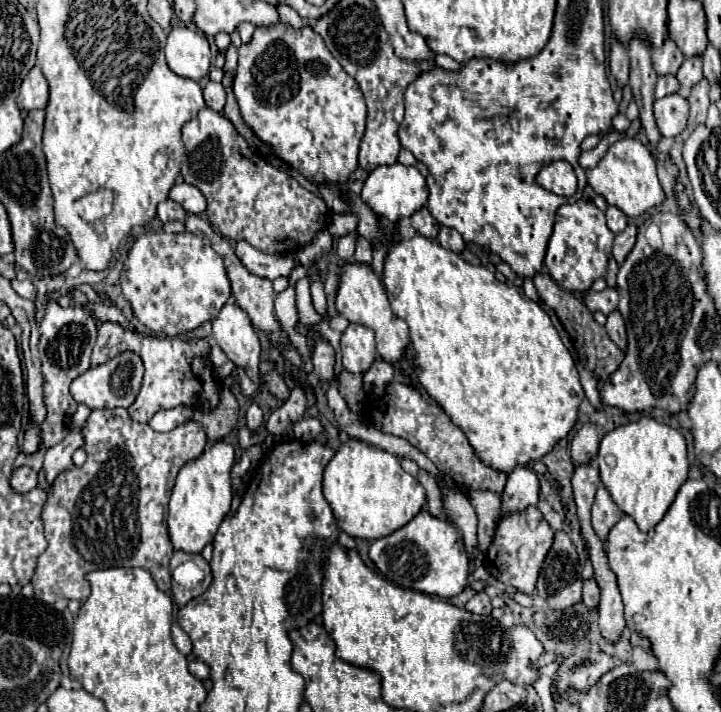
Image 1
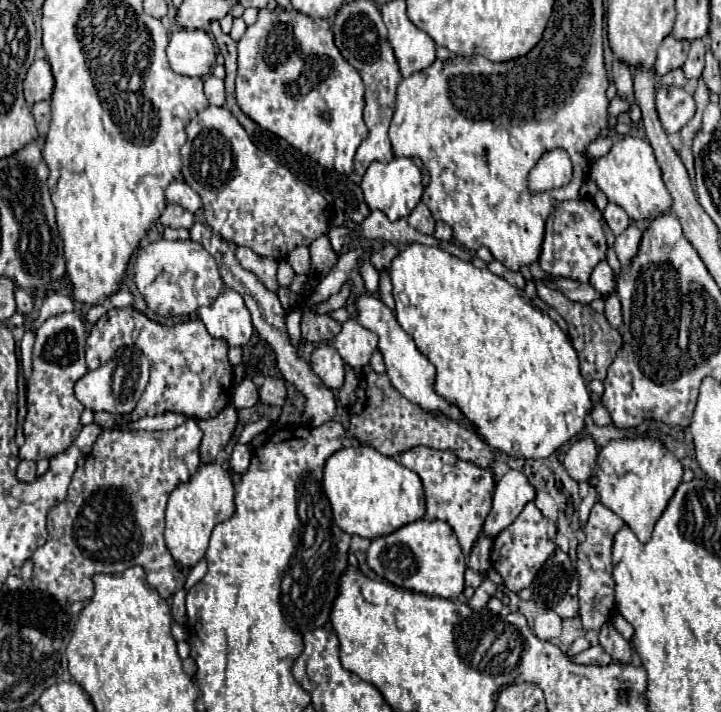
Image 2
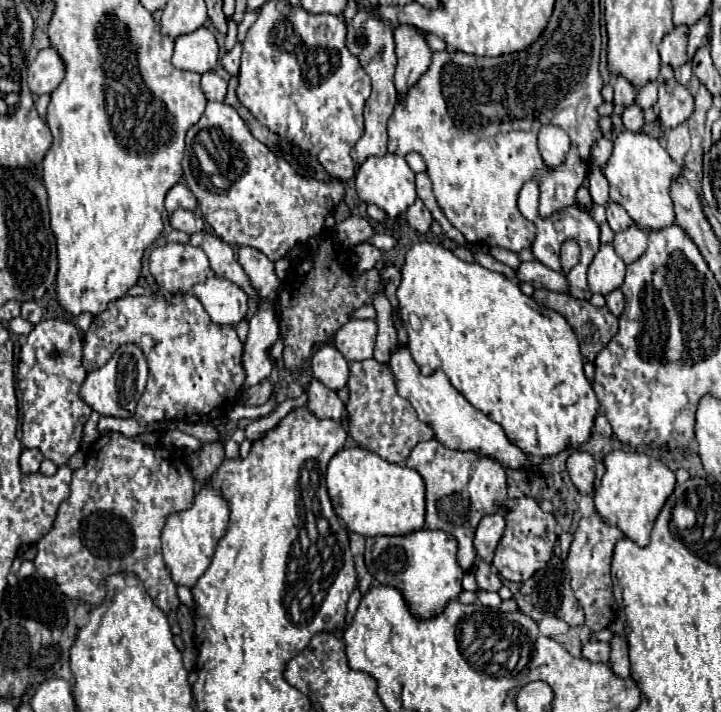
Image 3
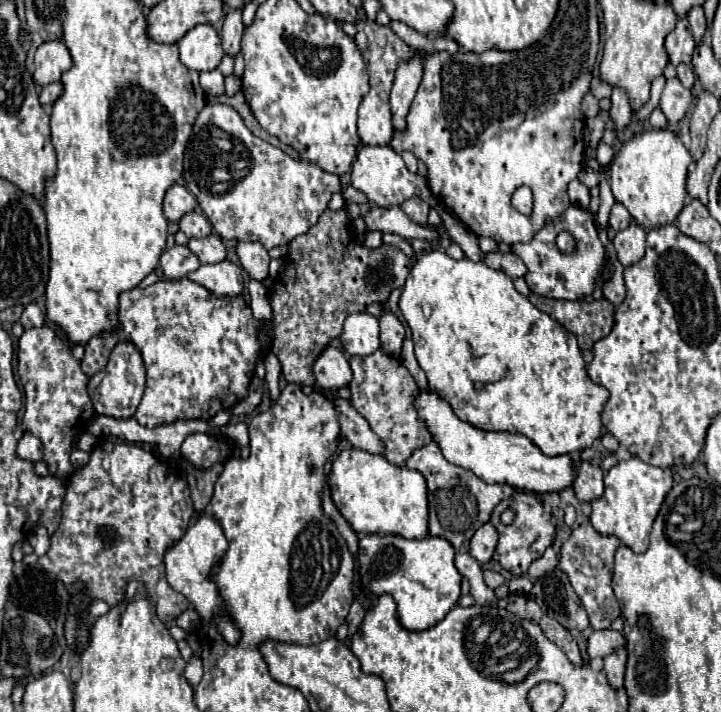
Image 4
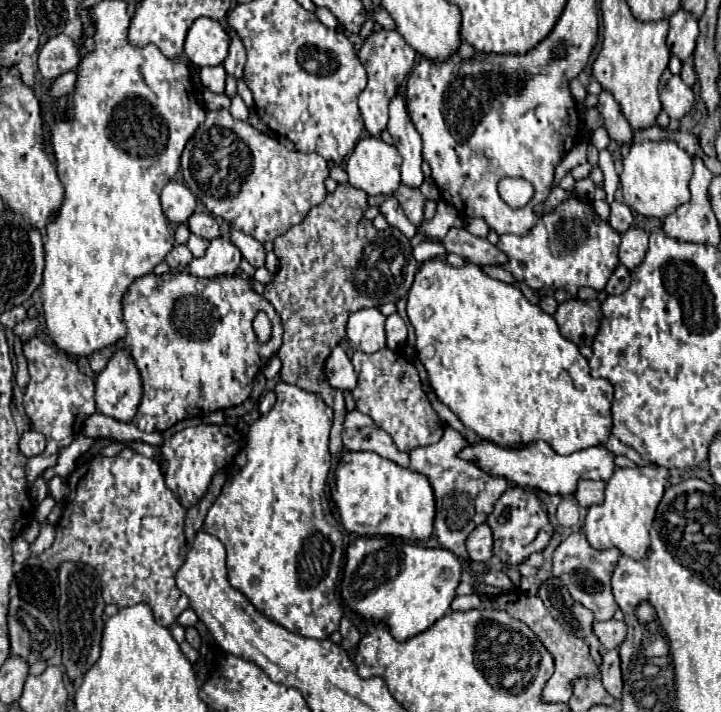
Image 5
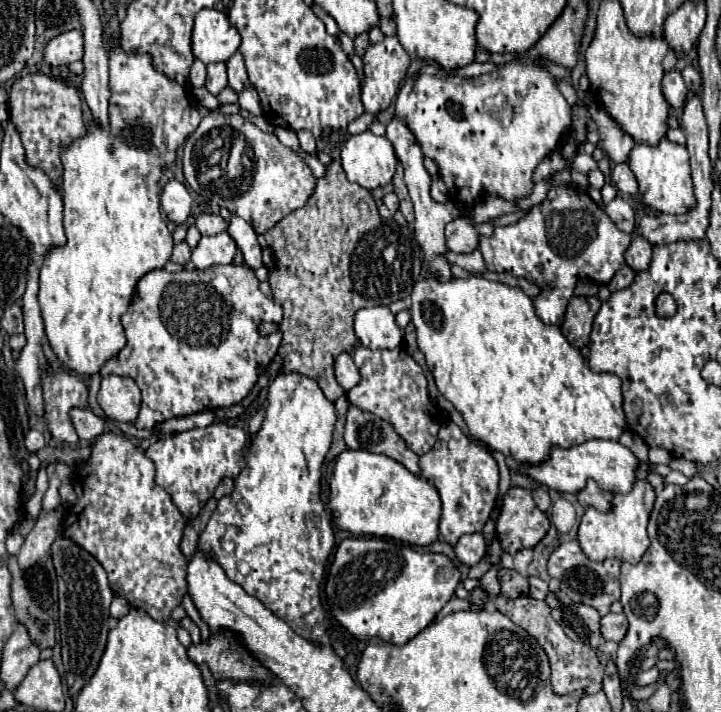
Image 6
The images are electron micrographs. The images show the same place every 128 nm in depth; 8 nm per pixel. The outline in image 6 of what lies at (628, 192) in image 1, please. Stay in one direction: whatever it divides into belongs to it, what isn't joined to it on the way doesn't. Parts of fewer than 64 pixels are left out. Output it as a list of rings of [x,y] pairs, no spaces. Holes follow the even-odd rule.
[[[666,138],[658,146],[636,144],[630,154],[628,164],[638,180],[640,198],[654,210],[662,214],[686,214],[688,210],[696,206],[690,164],[688,164],[688,150],[684,146],[670,142]]]

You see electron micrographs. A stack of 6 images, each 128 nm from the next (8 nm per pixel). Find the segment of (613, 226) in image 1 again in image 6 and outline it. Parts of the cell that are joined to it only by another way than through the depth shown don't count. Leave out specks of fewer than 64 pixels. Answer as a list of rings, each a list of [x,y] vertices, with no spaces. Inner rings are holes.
[[[620,196],[614,198],[610,204],[604,206],[604,212],[612,218],[612,222],[622,230],[622,232],[634,232],[636,222],[634,222],[634,210],[630,208],[628,202],[624,202]]]

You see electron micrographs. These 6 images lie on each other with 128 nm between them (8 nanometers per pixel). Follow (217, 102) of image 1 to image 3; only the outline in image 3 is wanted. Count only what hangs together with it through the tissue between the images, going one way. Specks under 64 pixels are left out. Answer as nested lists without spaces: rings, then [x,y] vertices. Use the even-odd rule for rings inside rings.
[[[204,72],[202,74],[202,92],[208,100],[222,102],[226,96],[226,82],[216,72]]]

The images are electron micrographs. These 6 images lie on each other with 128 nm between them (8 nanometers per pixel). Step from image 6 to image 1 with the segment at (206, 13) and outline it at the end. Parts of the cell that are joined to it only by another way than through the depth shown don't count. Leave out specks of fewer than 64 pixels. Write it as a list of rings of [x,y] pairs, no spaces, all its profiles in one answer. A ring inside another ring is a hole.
[[[172,28],[166,42],[166,62],[178,76],[202,80],[210,68],[210,44],[194,28]]]

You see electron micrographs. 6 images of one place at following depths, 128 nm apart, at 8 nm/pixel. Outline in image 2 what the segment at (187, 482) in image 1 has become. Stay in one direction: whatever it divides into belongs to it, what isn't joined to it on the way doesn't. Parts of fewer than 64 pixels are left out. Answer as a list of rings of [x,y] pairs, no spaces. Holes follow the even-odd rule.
[[[204,464],[190,478],[190,482],[180,484],[168,498],[166,506],[166,548],[170,550],[174,562],[182,568],[196,566],[208,550],[210,532],[218,522],[224,522],[234,512],[234,488],[228,472],[220,464]]]

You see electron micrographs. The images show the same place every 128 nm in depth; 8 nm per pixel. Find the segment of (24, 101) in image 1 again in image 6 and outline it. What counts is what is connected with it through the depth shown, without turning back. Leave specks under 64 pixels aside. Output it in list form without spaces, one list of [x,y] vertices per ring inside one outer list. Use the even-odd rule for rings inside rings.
[[[70,30],[52,38],[44,50],[44,58],[50,66],[68,66],[84,56],[82,30]]]

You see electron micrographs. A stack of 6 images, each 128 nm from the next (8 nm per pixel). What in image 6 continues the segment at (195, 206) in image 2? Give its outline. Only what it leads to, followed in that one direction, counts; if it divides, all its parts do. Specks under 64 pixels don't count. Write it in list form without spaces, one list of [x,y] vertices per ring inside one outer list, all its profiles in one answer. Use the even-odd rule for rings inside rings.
[[[170,180],[160,194],[160,204],[168,220],[182,224],[190,216],[190,206],[192,206],[192,196],[188,194],[186,186],[178,180]]]

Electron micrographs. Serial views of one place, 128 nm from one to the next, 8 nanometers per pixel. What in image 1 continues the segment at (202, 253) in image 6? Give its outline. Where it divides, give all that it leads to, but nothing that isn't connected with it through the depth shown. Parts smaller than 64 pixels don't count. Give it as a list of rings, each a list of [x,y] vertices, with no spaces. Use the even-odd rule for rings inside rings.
[[[226,302],[216,318],[212,318],[212,338],[214,342],[228,354],[228,358],[246,370],[248,378],[254,384],[262,384],[258,376],[260,362],[260,340],[248,318],[248,314],[236,306]]]

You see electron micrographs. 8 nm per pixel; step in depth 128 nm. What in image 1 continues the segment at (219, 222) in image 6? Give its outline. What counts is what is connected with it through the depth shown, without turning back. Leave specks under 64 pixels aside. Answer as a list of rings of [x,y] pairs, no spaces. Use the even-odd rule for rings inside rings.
[[[164,200],[160,206],[158,206],[158,218],[162,220],[162,222],[170,222],[170,220],[180,220],[180,222],[184,222],[186,220],[186,210],[180,206],[180,204],[176,204],[174,200]]]

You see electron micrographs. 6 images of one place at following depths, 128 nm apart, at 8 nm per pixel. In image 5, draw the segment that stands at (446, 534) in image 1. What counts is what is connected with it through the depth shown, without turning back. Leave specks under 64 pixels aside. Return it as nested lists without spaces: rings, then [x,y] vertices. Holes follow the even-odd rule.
[[[356,538],[346,548],[340,596],[358,616],[374,624],[384,622],[390,634],[404,642],[446,614],[456,596],[460,574],[462,564],[458,556],[446,548],[420,548],[388,538]]]

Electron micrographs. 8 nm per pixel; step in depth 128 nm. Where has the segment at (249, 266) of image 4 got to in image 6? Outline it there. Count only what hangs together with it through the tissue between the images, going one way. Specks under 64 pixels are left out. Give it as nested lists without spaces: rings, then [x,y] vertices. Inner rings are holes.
[[[220,210],[220,214],[230,222],[230,226],[228,226],[228,234],[234,238],[234,242],[238,244],[238,248],[240,248],[240,252],[242,252],[242,256],[244,256],[244,262],[250,266],[250,268],[254,268],[254,270],[258,270],[260,266],[264,266],[262,264],[262,248],[260,248],[260,244],[258,244],[258,240],[256,240],[256,232],[254,232],[254,228],[246,222],[246,220],[240,220],[238,216],[232,216],[228,210]]]

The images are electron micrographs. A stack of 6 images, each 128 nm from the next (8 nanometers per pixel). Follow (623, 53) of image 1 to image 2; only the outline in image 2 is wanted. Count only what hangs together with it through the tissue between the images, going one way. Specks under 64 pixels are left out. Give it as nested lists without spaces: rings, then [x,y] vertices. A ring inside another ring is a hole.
[[[616,62],[614,70],[612,70],[612,76],[614,76],[618,96],[628,100],[628,102],[634,102],[634,88],[632,88],[632,76],[634,74],[632,74],[632,70],[626,64]]]

